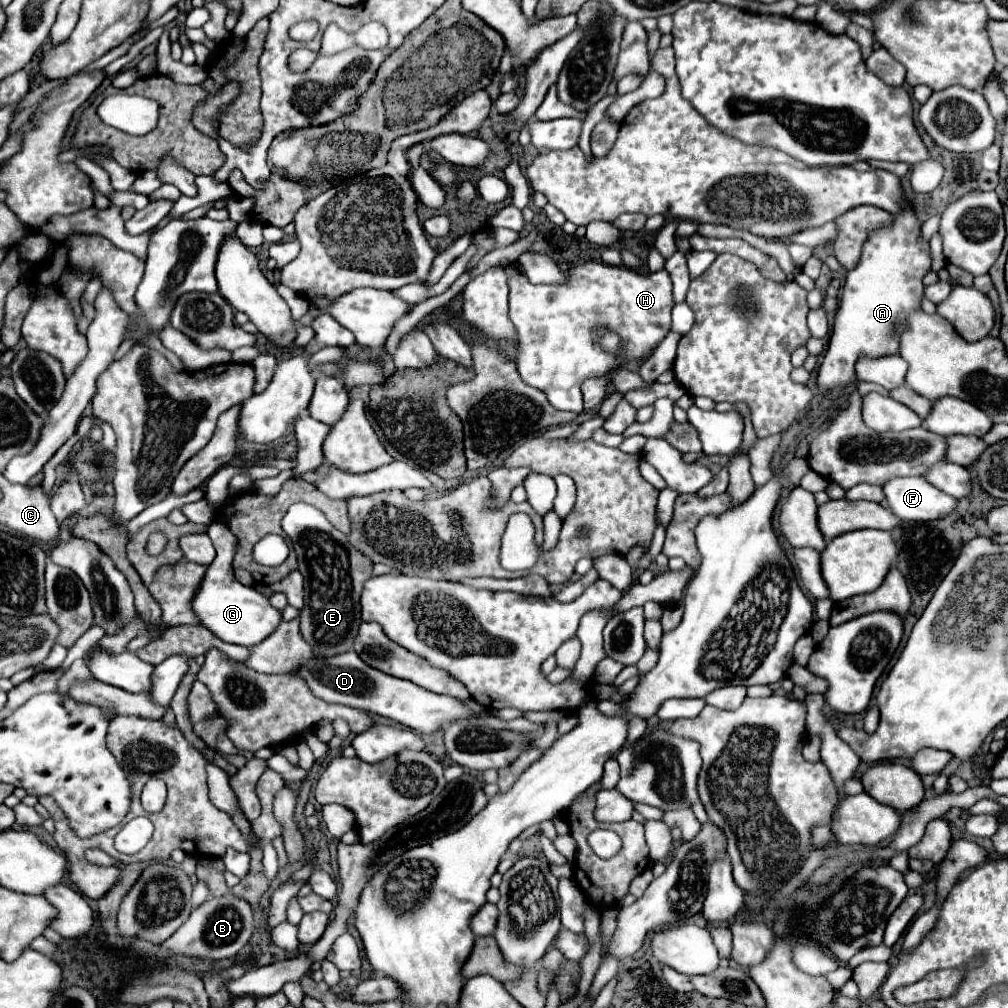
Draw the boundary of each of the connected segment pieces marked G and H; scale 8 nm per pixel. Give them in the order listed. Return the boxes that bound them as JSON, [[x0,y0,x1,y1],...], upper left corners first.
[[193,521,281,647],[507,261,673,413]]

